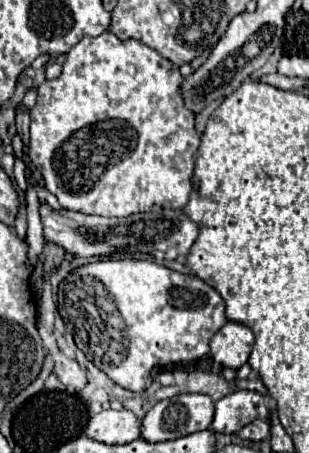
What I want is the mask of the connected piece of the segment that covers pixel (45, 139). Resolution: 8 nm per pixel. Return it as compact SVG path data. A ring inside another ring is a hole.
M111 32L101 36L85 36L77 46L73 46L63 62L63 72L55 80L45 80L37 86L37 104L31 110L31 146L29 146L29 160L33 168L41 174L45 188L57 196L59 204L65 210L81 212L81 214L95 214L95 216L115 216L125 218L135 212L147 212L151 206L167 206L167 208L183 208L193 190L193 168L199 148L199 134L195 130L195 116L189 108L185 108L183 94L181 94L181 74L179 66L163 58L157 50L137 42L137 40L119 40Z

